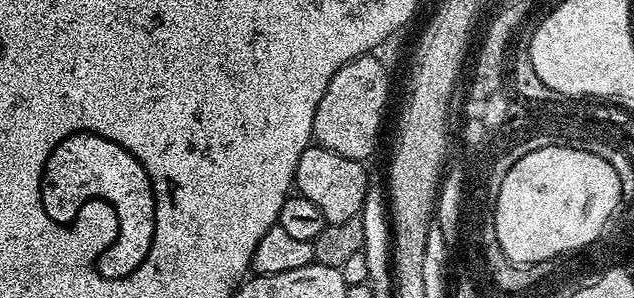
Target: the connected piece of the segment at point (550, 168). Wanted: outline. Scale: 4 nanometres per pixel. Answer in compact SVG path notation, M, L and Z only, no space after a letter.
M560 146L532 150L507 171L500 186L500 194L496 198L500 246L512 263L523 266L554 257L562 258L566 256L565 252L574 254L574 251L583 249L583 240L591 240L594 232L601 230L602 220L606 220L610 208L614 208L614 200L618 200L618 180L614 180L614 172L610 172L602 160L582 156L578 149Z

